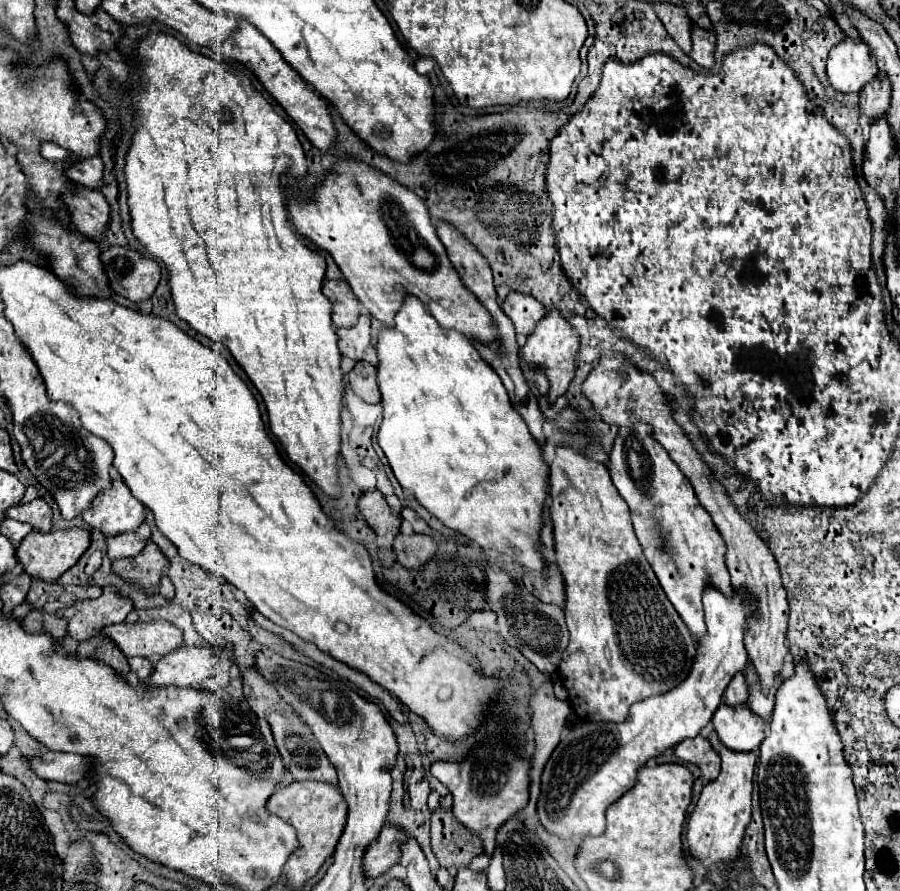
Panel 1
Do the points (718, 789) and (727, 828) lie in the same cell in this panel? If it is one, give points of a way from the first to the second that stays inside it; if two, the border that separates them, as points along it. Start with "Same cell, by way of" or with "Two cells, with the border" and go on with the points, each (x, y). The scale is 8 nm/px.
Same cell, by way of (724, 826)

